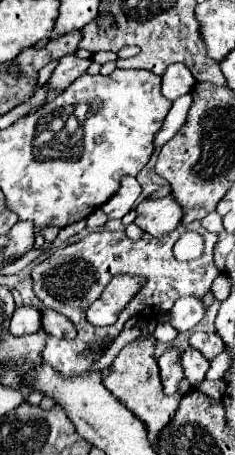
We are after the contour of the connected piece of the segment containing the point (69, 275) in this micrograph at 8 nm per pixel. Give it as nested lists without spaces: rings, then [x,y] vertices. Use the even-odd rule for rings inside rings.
[[[200,221],[190,223],[190,227],[176,227],[168,235],[162,237],[152,237],[144,233],[140,239],[128,239],[124,231],[96,231],[90,233],[88,237],[80,239],[78,243],[66,245],[56,249],[52,255],[48,255],[42,263],[38,263],[32,269],[32,281],[34,281],[34,295],[48,307],[54,309],[62,315],[66,315],[76,331],[78,337],[73,340],[57,339],[51,336],[43,350],[43,358],[52,363],[52,367],[58,367],[60,373],[64,375],[78,375],[84,369],[90,367],[90,363],[96,361],[98,355],[90,357],[80,357],[80,353],[94,341],[102,341],[104,337],[118,337],[126,319],[118,319],[112,327],[94,327],[86,321],[86,309],[88,305],[100,297],[102,289],[108,285],[110,277],[116,273],[138,273],[144,275],[148,281],[142,287],[140,295],[136,295],[136,301],[130,303],[130,317],[148,317],[148,321],[164,315],[166,311],[172,309],[172,305],[178,301],[178,297],[204,297],[210,291],[212,281],[218,277],[218,269],[212,259],[214,245],[218,241],[218,235],[208,233]],[[188,231],[196,231],[204,237],[204,253],[202,257],[194,261],[178,261],[172,253],[174,243]]]

